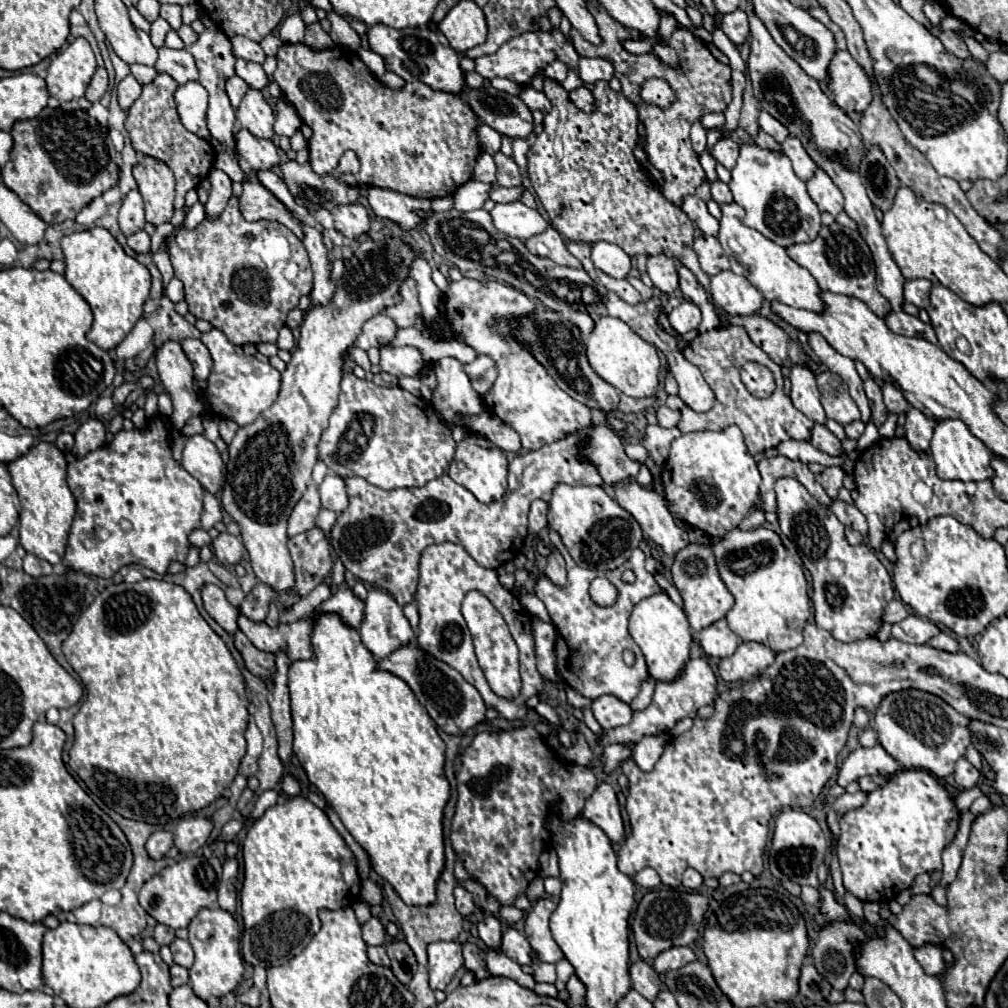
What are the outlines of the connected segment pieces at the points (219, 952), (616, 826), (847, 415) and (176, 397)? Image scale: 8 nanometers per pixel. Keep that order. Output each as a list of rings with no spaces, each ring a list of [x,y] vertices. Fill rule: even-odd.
[[[201,909],[197,917],[189,923],[189,943],[195,951],[195,963],[189,969],[189,987],[199,999],[203,1001],[209,1001],[211,997],[221,999],[231,991],[235,991],[237,985],[243,981],[243,957],[239,953],[239,935],[241,931],[233,915],[221,909]],[[201,921],[209,921],[213,925],[213,935],[205,941],[197,939],[195,935],[195,927]]]
[[[607,783],[597,785],[593,795],[585,803],[583,815],[589,821],[593,821],[595,825],[599,825],[611,841],[619,843],[623,839],[625,827],[623,827],[623,819],[621,819],[621,809],[619,809],[615,789],[611,785],[607,785]]]
[[[823,371],[817,375],[817,387],[821,393],[821,403],[829,419],[847,425],[851,421],[859,419],[859,409],[855,401],[849,395],[849,389],[845,381],[829,371]]]
[[[165,341],[155,353],[159,379],[173,401],[173,425],[181,429],[189,417],[203,413],[199,395],[193,389],[193,367],[177,341]]]

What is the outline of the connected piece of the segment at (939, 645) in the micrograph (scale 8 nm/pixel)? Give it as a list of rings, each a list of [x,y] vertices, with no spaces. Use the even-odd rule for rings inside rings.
[[[939,633],[935,637],[931,637],[927,641],[927,645],[935,647],[935,649],[941,649],[941,651],[949,651],[949,653],[957,653],[957,641],[953,637],[949,637],[946,633]]]

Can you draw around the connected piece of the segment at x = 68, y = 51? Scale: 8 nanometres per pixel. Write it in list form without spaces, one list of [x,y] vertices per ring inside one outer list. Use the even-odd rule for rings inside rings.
[[[75,39],[51,59],[45,77],[49,95],[61,103],[83,97],[95,69],[97,61],[89,43]]]

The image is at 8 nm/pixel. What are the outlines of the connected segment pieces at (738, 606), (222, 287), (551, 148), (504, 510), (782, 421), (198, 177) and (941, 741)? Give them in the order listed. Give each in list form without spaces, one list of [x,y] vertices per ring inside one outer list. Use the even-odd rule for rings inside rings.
[[[765,527],[749,531],[733,529],[713,545],[717,571],[735,597],[735,605],[727,613],[727,623],[743,641],[757,641],[771,651],[789,651],[803,641],[803,627],[811,615],[811,599],[807,595],[807,579],[803,569],[783,547],[779,535]]]
[[[229,199],[217,221],[203,221],[197,229],[179,227],[167,237],[169,257],[175,277],[185,285],[185,301],[197,319],[209,321],[221,329],[233,345],[275,343],[279,329],[285,325],[287,313],[299,305],[299,297],[313,289],[313,271],[301,239],[277,221],[249,223],[239,211],[239,201]]]
[[[545,79],[543,93],[551,101],[551,109],[545,113],[543,131],[535,137],[529,153],[527,153],[527,167],[529,179],[533,189],[549,213],[553,227],[567,239],[579,243],[597,243],[607,241],[619,245],[629,257],[637,255],[659,255],[665,253],[669,257],[679,259],[687,269],[693,271],[697,281],[709,291],[709,275],[705,275],[697,263],[697,255],[693,251],[693,223],[691,219],[673,203],[669,203],[661,191],[651,183],[645,175],[643,167],[635,161],[633,149],[637,145],[637,107],[625,95],[613,91],[607,81],[593,83],[593,97],[595,97],[595,111],[585,113],[569,99],[569,93],[559,85],[555,79]]]
[[[567,433],[561,441],[545,445],[537,451],[523,451],[509,463],[509,489],[501,501],[493,501],[489,505],[477,501],[477,497],[465,489],[463,485],[455,483],[449,475],[441,475],[439,479],[429,481],[423,487],[403,487],[403,489],[381,489],[377,485],[367,483],[363,477],[345,477],[349,507],[337,515],[333,529],[329,531],[329,543],[335,551],[335,557],[341,559],[347,573],[355,579],[375,585],[389,593],[401,607],[415,599],[417,581],[419,581],[419,559],[425,547],[439,545],[439,543],[457,543],[461,545],[481,567],[497,569],[507,561],[513,561],[523,547],[523,539],[527,535],[527,513],[529,505],[535,499],[549,501],[551,491],[557,483],[569,485],[603,485],[603,479],[597,467],[587,461],[579,459],[577,443],[587,443],[585,433]]]
[[[731,325],[727,329],[719,327],[719,329],[713,329],[713,331],[705,331],[705,333],[697,335],[683,349],[683,355],[689,363],[693,363],[703,373],[709,387],[715,391],[715,397],[717,397],[715,407],[707,413],[707,417],[711,419],[709,427],[713,431],[723,431],[729,425],[737,425],[741,429],[743,437],[745,437],[747,451],[751,455],[773,449],[781,441],[787,441],[787,439],[803,439],[803,441],[809,439],[809,431],[815,423],[811,419],[807,419],[799,409],[795,409],[791,399],[783,393],[781,367],[777,363],[773,363],[771,357],[749,339],[749,333],[743,327]],[[747,361],[763,363],[765,367],[769,367],[773,371],[775,383],[777,383],[777,389],[773,391],[773,397],[757,399],[745,389],[745,385],[741,383],[739,371]]]
[[[157,75],[149,85],[143,85],[141,97],[129,109],[125,129],[129,131],[135,151],[161,159],[173,171],[173,175],[177,179],[175,209],[183,209],[185,193],[195,189],[209,175],[209,169],[213,169],[215,151],[209,141],[189,133],[183,127],[183,123],[179,121],[179,115],[177,115],[177,109],[173,103],[175,89],[177,89],[177,83],[169,75]]]
[[[903,689],[885,695],[875,711],[873,729],[879,735],[881,747],[899,765],[927,771],[939,779],[953,773],[957,759],[965,757],[965,751],[971,745],[969,719],[957,713],[941,697],[919,689]]]

